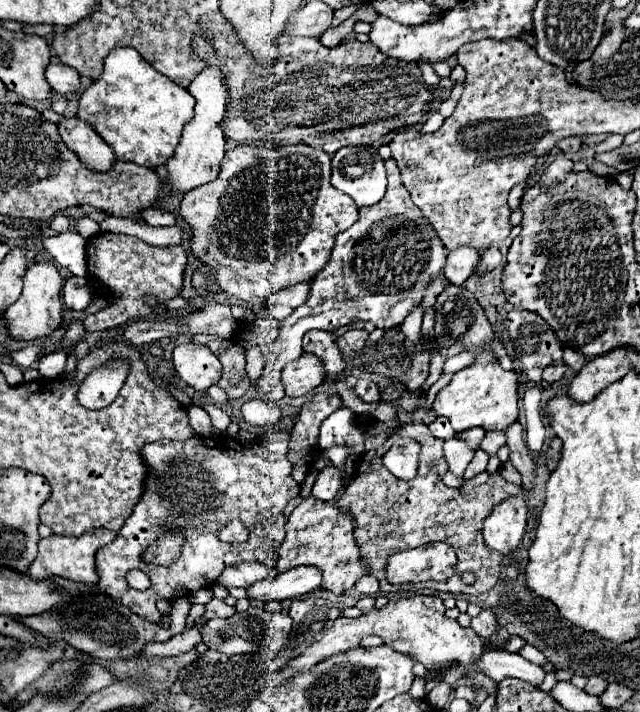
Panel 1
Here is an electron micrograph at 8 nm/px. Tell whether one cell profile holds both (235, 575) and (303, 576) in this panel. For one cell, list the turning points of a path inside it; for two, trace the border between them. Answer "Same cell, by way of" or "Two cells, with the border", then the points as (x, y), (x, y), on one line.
Two cells, with the border (246, 589), (251, 584), (256, 584), (259, 580), (264, 580), (265, 578), (268, 578), (271, 575)

